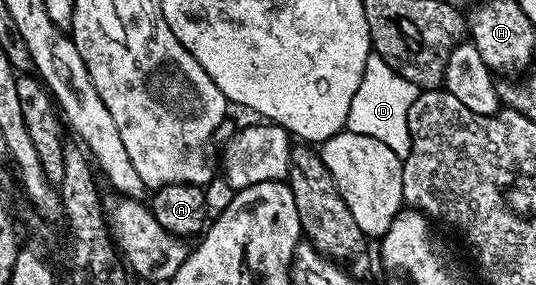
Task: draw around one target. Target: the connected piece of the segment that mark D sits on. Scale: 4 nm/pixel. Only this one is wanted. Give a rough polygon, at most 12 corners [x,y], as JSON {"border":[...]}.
{"border":[[369,55],[347,130],[390,145],[412,144],[416,86]]}

